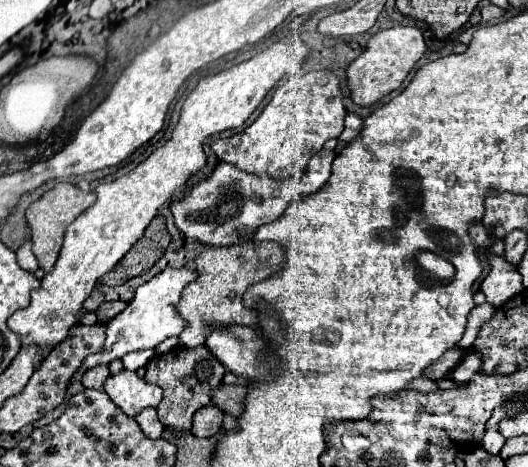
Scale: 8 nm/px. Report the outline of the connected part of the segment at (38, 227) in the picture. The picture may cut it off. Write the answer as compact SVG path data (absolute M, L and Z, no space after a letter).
M59 182L55 188L47 190L39 200L35 200L29 208L27 208L27 224L31 228L31 242L33 242L33 254L39 260L39 268L47 274L53 270L53 264L59 256L61 244L63 244L63 234L65 228L83 212L87 210L91 204L95 202L95 194L93 192L83 192L77 186L69 184L69 182Z

